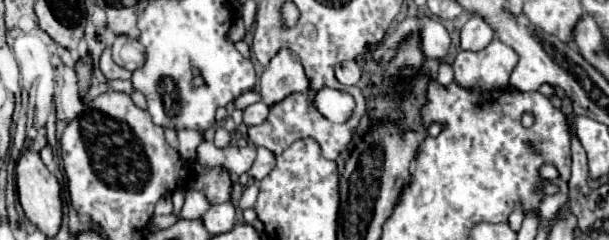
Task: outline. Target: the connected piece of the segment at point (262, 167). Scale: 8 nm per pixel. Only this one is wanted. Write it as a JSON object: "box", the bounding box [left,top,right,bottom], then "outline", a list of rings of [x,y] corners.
{"box":[247,148,275,182],"outline":[[[257,148],[257,160],[253,162],[253,166],[247,174],[259,182],[261,178],[265,178],[273,170],[273,166],[275,166],[273,152],[269,152],[267,148]]]}

